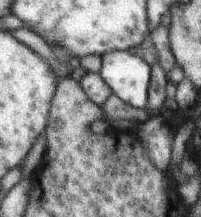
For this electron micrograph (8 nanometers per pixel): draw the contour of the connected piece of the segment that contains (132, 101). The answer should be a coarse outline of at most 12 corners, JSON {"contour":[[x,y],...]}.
{"contour":[[103,53],[98,73],[119,100],[145,108],[149,66]]}

